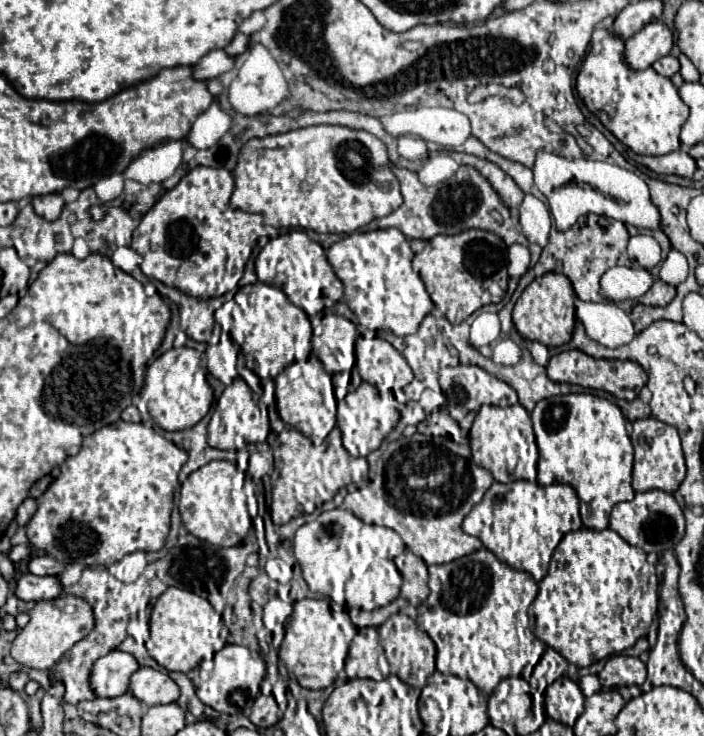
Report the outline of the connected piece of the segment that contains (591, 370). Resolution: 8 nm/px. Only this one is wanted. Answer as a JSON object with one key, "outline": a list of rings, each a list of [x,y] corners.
{"outline":[[[570,349],[562,351],[554,357],[550,357],[548,365],[548,377],[556,383],[572,383],[580,387],[590,387],[590,389],[602,389],[612,393],[618,399],[636,399],[640,389],[646,385],[648,377],[646,371],[636,363],[636,361],[614,361],[614,359],[594,359],[580,349]]]}

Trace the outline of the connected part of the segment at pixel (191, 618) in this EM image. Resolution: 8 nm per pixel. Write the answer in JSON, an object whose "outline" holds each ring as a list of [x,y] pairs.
{"outline":[[[168,587],[158,603],[152,609],[150,617],[150,638],[145,643],[136,643],[140,649],[148,650],[149,655],[158,661],[158,665],[166,667],[168,671],[190,671],[200,665],[200,661],[212,653],[210,643],[210,619],[214,615],[214,607],[196,593],[186,589]]]}

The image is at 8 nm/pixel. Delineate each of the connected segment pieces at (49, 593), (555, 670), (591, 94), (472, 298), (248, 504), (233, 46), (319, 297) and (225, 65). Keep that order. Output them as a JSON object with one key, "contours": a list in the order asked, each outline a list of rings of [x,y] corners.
{"contours":[[[[22,573],[16,579],[16,597],[22,601],[42,601],[52,599],[62,593],[62,585],[58,579],[46,577],[38,579],[32,573]]],[[[548,647],[534,667],[528,682],[533,689],[544,692],[556,679],[566,675],[567,669],[568,661],[560,653]]],[[[596,29],[592,33],[590,51],[582,61],[582,67],[576,77],[576,91],[578,97],[584,101],[584,105],[588,107],[588,111],[594,113],[600,119],[600,123],[634,153],[666,155],[680,149],[680,129],[688,117],[688,105],[680,99],[678,89],[672,85],[668,77],[658,75],[652,67],[648,67],[646,71],[632,69],[624,57],[624,41],[614,37],[608,29]]],[[[484,229],[428,239],[424,251],[414,255],[412,266],[426,283],[434,305],[452,325],[468,319],[484,305],[500,303],[508,285],[508,247],[496,233]]],[[[210,461],[194,471],[184,483],[180,493],[180,515],[184,527],[198,539],[218,545],[234,547],[240,545],[252,529],[253,517],[258,515],[258,491],[246,473],[230,461]]],[[[236,33],[236,37],[230,41],[230,45],[226,45],[224,51],[226,51],[228,55],[236,57],[236,55],[244,53],[246,47],[248,47],[248,35],[244,35],[244,33]]],[[[291,229],[270,239],[268,245],[260,251],[256,257],[256,275],[262,283],[274,283],[274,277],[284,275],[282,291],[286,297],[302,307],[310,317],[322,311],[334,307],[344,297],[344,285],[332,271],[332,267],[326,259],[324,249],[312,241],[305,230]]],[[[214,49],[206,53],[194,67],[192,67],[192,77],[198,81],[210,81],[226,71],[232,69],[232,57],[228,57],[222,49]]]]}

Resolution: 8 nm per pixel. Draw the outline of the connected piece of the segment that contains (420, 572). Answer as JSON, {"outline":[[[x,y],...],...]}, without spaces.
{"outline":[[[406,549],[402,573],[404,573],[404,585],[402,585],[400,595],[418,607],[430,593],[430,589],[428,589],[428,567],[418,555],[414,555]]]}

